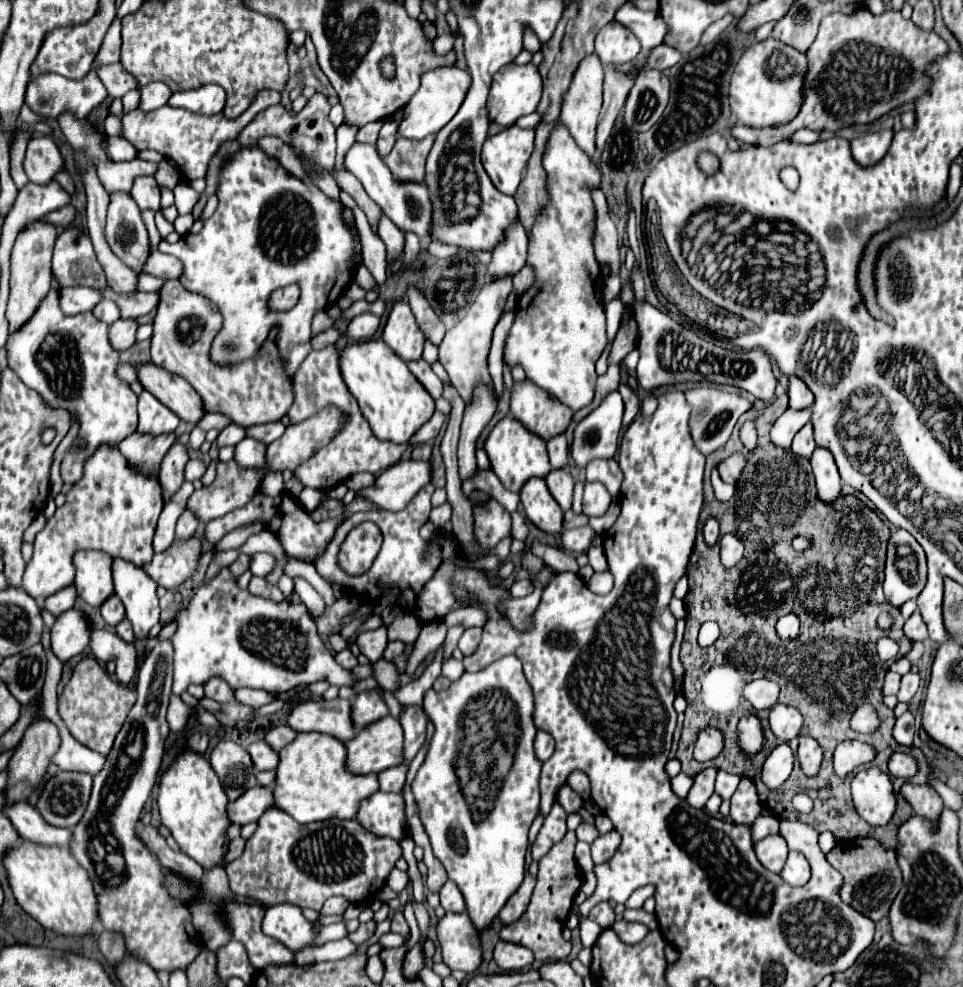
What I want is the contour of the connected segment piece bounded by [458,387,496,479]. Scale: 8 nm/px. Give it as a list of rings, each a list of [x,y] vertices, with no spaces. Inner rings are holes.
[[[484,387],[476,389],[474,403],[466,407],[464,419],[462,419],[462,433],[460,433],[460,443],[458,443],[458,467],[460,467],[460,477],[466,479],[476,471],[476,439],[494,415],[496,401],[492,399],[490,391]]]

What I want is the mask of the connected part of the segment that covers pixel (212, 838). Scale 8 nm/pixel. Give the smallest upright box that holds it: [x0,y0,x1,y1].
[158,751,232,869]

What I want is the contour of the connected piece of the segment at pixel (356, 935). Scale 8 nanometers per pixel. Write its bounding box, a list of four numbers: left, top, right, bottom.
[348,921,376,945]

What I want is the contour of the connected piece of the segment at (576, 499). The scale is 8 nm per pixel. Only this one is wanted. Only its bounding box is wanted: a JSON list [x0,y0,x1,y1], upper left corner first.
[572,481,584,513]

